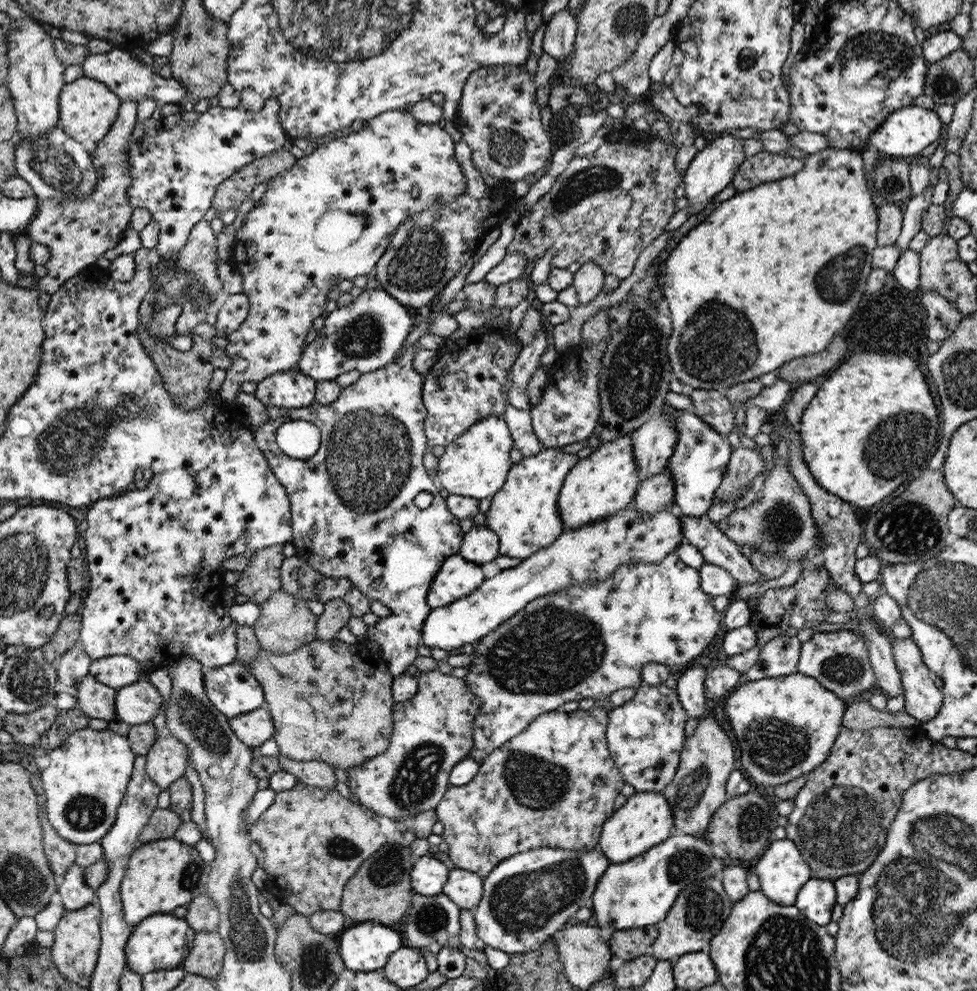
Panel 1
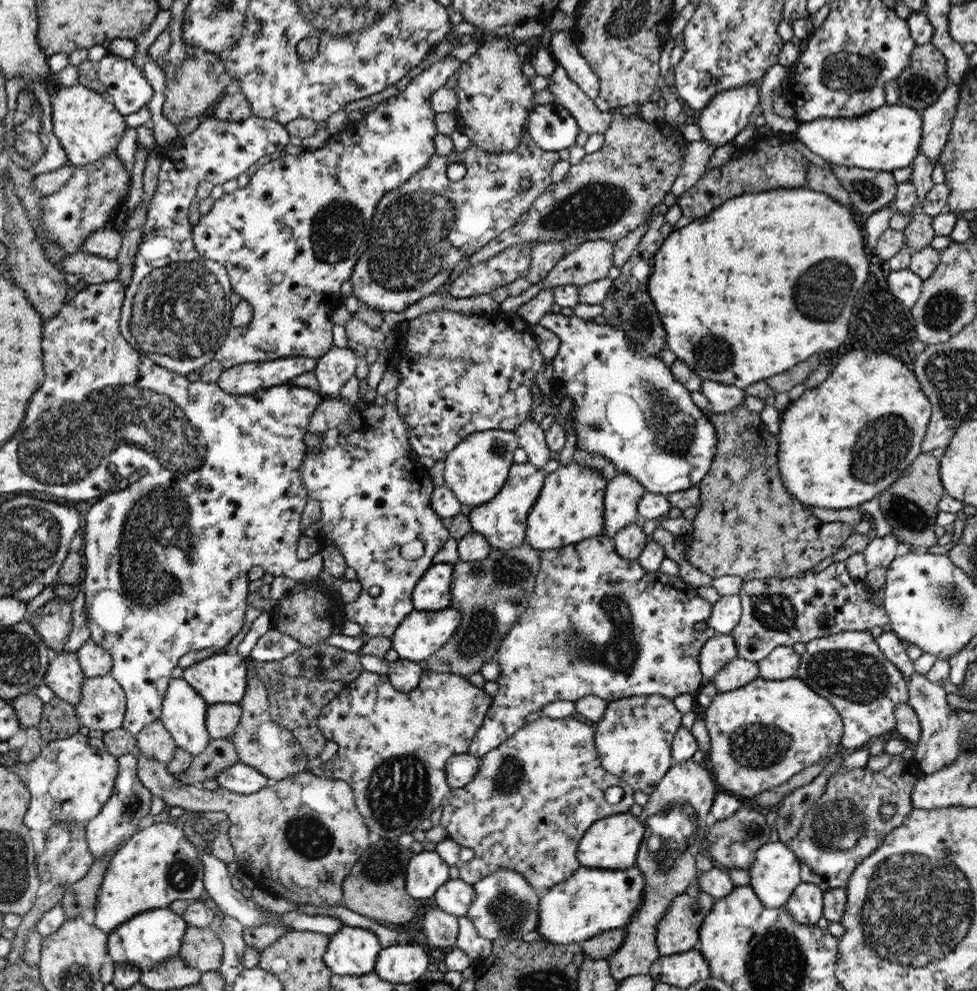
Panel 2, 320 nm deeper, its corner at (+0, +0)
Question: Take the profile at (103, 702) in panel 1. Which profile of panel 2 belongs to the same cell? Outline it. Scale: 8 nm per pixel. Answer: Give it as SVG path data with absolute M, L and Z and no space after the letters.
M57 652L45 674L44 684L55 696L74 706L80 700L81 688L86 678L77 659L77 653Z

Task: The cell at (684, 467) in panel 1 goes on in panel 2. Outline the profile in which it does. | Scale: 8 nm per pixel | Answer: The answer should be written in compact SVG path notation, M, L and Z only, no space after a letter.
M552 312L546 313L537 324L560 337L560 349L552 360L554 364L554 380L551 387L556 392L560 392L564 398L572 398L574 405L572 418L573 428L576 430L576 448L603 456L615 466L617 473L625 472L626 474L631 474L648 492L667 495L673 492L680 492L681 490L688 490L688 488L700 484L712 468L712 464L717 456L717 446L719 445L718 432L708 417L707 411L696 406L690 398L691 392L674 378L669 366L666 366L658 357L649 355L642 348L636 348L636 346L632 348L628 338L626 338L626 334L622 330L614 328L614 326L598 325L592 319L583 321L582 318L577 318L575 315L568 317Z

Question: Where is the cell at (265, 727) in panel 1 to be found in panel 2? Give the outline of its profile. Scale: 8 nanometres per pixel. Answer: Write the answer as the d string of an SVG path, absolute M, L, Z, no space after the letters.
M238 703L208 705L205 718L208 736L213 740L236 735L236 728L240 725L241 718L242 710Z

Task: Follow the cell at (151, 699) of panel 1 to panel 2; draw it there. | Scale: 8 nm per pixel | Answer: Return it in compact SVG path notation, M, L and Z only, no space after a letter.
M110 674L101 677L86 677L82 683L80 700L75 713L81 726L89 730L113 731L123 726L126 710L126 695L119 682Z

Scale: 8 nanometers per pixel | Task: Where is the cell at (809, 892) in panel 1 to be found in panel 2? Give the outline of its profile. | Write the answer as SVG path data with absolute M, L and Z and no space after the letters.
M801 882L785 904L792 919L802 925L816 925L823 917L823 894L819 886Z

